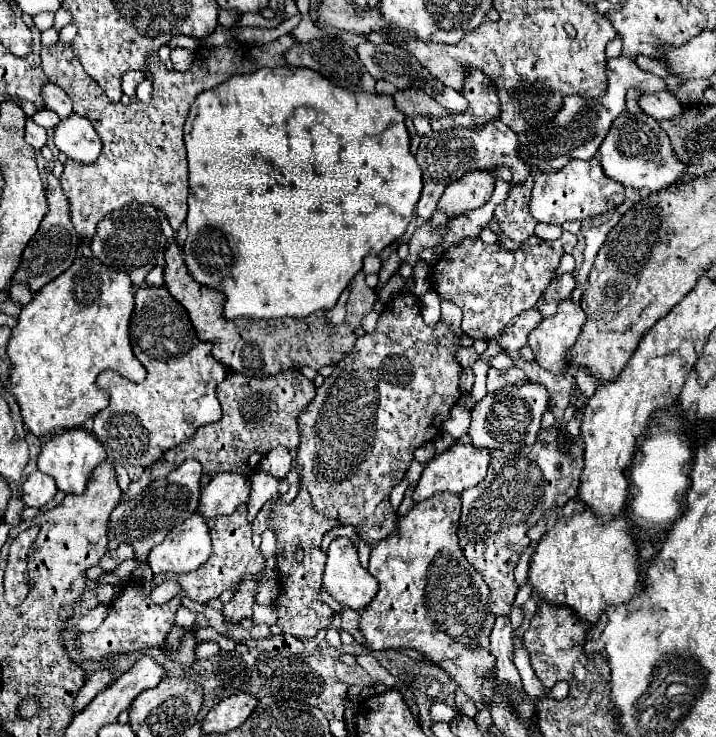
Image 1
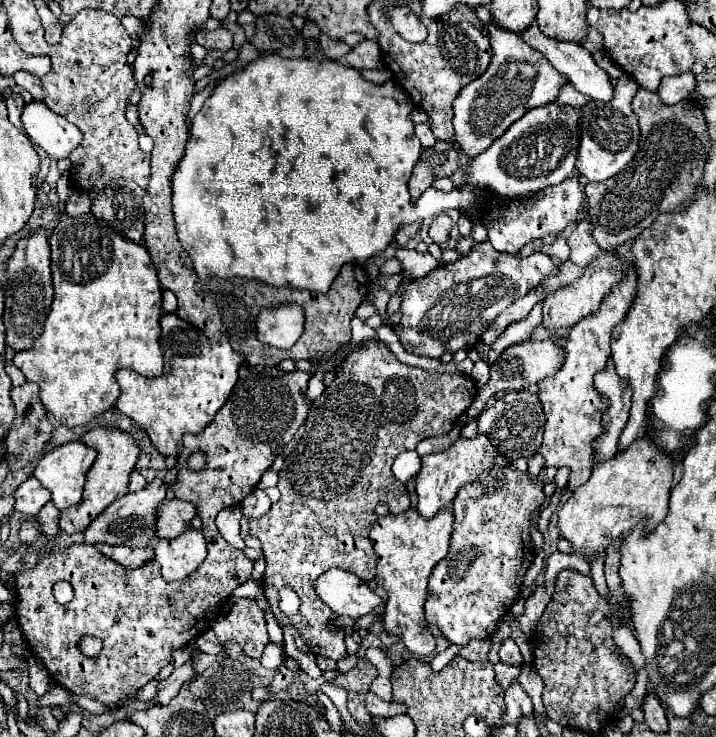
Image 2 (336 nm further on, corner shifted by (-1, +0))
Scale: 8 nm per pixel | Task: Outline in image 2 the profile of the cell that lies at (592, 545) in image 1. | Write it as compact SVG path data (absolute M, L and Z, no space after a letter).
M639 437L613 459L597 463L589 481L571 493L559 509L559 533L573 543L575 553L587 557L609 547L609 543L625 531L631 531L643 519L647 527L653 529L665 519L671 485L673 459L665 455L651 437Z

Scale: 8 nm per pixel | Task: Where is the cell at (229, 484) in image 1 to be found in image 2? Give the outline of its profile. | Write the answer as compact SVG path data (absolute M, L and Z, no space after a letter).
M171 499L161 501L157 507L157 539L173 539L181 535L189 525L191 519L197 515L197 509L193 509L193 503L183 499Z

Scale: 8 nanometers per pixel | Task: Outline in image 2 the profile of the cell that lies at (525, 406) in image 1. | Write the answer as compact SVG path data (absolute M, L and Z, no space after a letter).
M513 391L507 393L503 399L497 399L489 409L485 409L479 419L479 433L485 433L489 441L509 459L517 461L519 457L531 455L537 451L543 439L543 425L545 425L545 415L541 401L535 393L531 391Z

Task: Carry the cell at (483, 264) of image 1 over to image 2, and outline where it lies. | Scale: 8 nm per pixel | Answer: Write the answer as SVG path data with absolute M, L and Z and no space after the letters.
M489 241L477 243L467 257L461 257L459 261L449 265L441 265L435 271L431 271L427 277L413 279L405 285L405 291L401 295L401 307L399 307L401 321L393 325L393 331L397 333L405 351L413 355L439 359L443 353L457 353L459 349L469 351L477 345L481 333L485 331L485 325L489 325L493 317L497 317L503 309L507 309L517 297L523 297L525 293L535 289L555 269L557 265L551 261L551 257L543 253L533 253L521 259L519 255L495 251Z

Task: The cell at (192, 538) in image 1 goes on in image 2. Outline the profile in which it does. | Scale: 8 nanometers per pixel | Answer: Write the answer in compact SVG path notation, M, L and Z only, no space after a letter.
M189 527L175 539L161 539L155 545L155 559L161 563L165 581L183 581L207 557L207 545L201 529Z

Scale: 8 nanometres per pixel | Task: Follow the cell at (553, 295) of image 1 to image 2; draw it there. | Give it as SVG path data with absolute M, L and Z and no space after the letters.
M533 289L533 291L529 291L527 295L515 299L515 301L513 301L503 313L499 313L497 319L485 329L485 333L481 335L481 343L487 343L487 345L493 343L507 325L525 319L525 317L529 315L529 311L533 309L533 305L539 303L539 301L543 301L543 299L545 299L545 293L539 291L539 289Z

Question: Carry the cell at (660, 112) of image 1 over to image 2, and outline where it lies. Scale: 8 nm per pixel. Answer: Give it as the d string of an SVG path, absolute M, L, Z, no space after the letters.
M533 23L523 33L523 37L525 37L525 41L529 41L529 45L533 45L537 51L541 51L559 73L565 73L565 77L569 77L569 81L573 83L573 87L579 93L589 95L591 99L597 99L597 101L609 101L609 97L613 97L613 85L609 83L607 73L601 67L597 67L597 63L593 61L591 53L583 45L573 43L573 41L559 41L559 39L547 37L547 35L541 33L541 29L539 29L537 23Z

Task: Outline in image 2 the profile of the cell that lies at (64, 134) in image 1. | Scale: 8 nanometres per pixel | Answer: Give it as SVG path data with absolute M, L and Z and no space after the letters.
M43 101L25 105L21 123L29 139L57 161L69 157L69 153L81 143L81 131L65 121L65 117L53 113Z

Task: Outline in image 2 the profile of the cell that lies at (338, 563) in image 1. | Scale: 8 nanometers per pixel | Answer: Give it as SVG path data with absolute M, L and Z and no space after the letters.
M329 569L317 579L317 595L341 617L359 619L381 605L381 597L375 595L367 583L357 575L341 569Z

